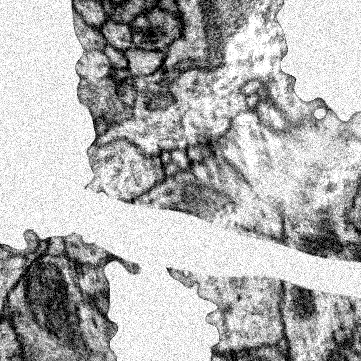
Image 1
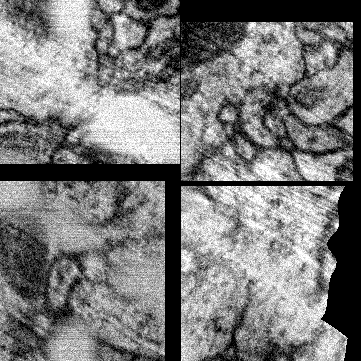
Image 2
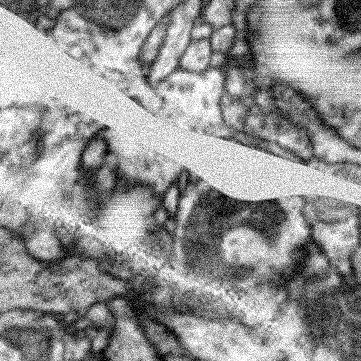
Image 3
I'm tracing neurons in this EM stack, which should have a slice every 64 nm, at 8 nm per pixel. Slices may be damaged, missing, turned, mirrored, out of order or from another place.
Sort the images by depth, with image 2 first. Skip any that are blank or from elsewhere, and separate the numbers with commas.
2, 1, 3

